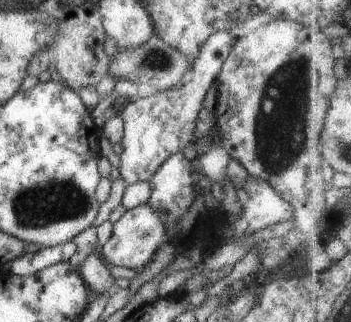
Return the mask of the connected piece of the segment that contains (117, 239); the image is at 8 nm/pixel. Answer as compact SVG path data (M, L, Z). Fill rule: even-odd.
M148 202L126 210L124 215L113 223L112 235L97 252L109 266L120 266L143 271L152 261L152 255L165 243L165 215L157 212Z

